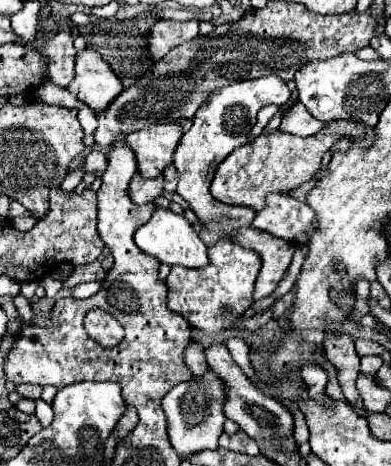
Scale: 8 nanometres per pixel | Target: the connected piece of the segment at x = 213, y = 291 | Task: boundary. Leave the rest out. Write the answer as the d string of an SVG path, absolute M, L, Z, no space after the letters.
M218 240L208 248L208 258L208 266L196 270L172 266L166 278L166 286L168 308L182 314L192 326L212 334L222 328L230 328L232 322L254 302L252 290L260 272L260 256L254 250L244 250L244 246L238 242Z

